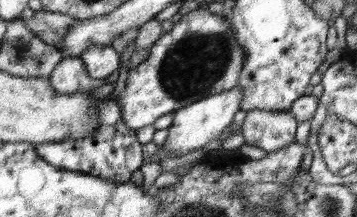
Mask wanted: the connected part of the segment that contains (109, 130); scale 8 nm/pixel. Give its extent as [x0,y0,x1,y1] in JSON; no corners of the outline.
[34,99,144,182]

